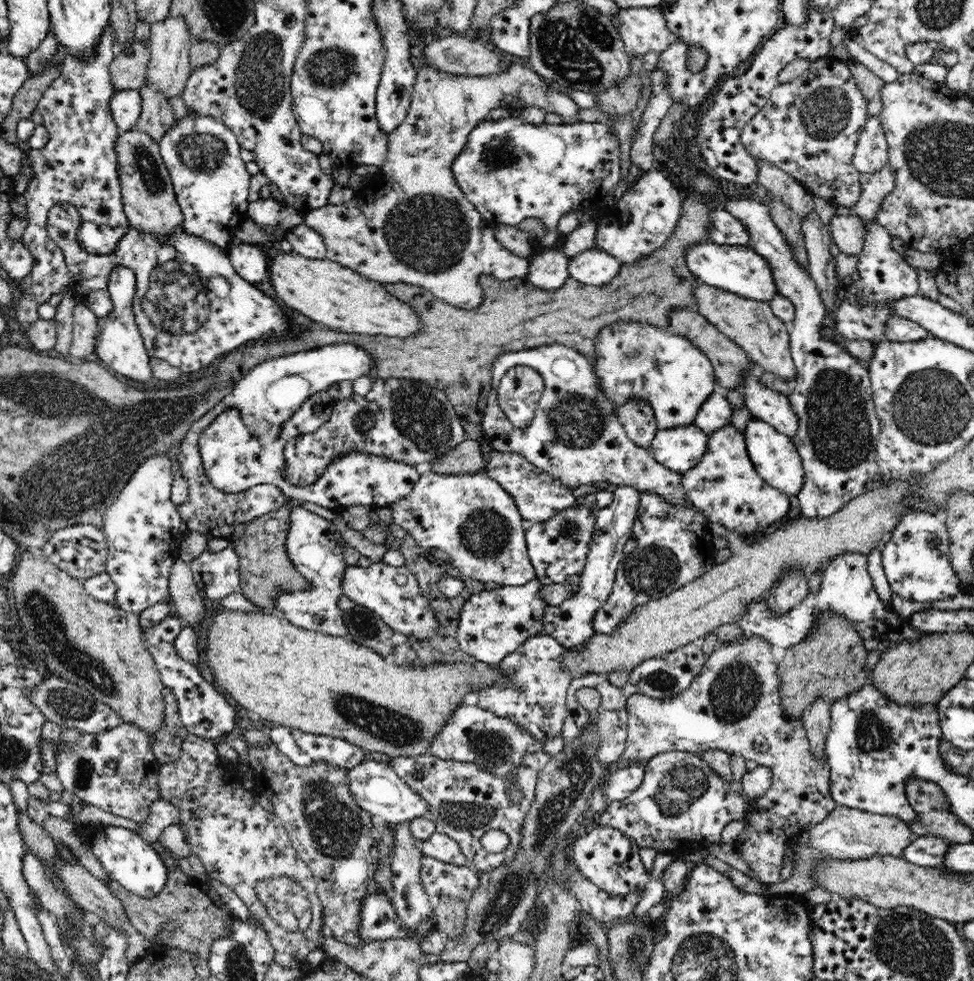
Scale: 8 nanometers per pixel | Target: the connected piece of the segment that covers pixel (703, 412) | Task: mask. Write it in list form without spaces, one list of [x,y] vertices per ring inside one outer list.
[[[713,392],[698,410],[694,424],[702,433],[710,436],[724,429],[726,424],[731,424],[733,411],[725,396]]]

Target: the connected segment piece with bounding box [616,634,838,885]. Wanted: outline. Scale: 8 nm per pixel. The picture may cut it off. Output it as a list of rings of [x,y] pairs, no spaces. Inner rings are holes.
[[[757,634],[742,636],[740,640],[721,646],[709,654],[701,674],[694,677],[682,694],[662,701],[634,693],[626,701],[626,710],[627,739],[625,750],[616,766],[645,763],[662,752],[701,754],[706,750],[716,749],[769,767],[772,774],[770,789],[760,799],[752,802],[752,812],[746,819],[745,828],[734,842],[736,850],[761,883],[768,885],[778,882],[789,841],[802,836],[803,828],[809,824],[823,822],[838,806],[831,794],[829,766],[826,759],[819,760],[811,754],[802,716],[786,721],[786,716],[782,713],[778,662],[772,657],[771,644]]]

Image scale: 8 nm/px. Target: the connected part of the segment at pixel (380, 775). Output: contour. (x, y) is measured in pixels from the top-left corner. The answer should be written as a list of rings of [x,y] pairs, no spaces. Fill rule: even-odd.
[[[368,757],[364,762],[358,763],[348,771],[349,788],[355,802],[362,810],[370,812],[372,816],[384,818],[386,823],[396,825],[408,822],[410,819],[429,816],[428,803],[424,798],[418,797],[414,790],[397,776],[396,771],[388,761],[378,757]]]

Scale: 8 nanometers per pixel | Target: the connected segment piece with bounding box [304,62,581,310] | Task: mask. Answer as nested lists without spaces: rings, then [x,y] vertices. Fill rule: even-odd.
[[[430,62],[415,72],[412,91],[412,104],[406,118],[389,132],[388,154],[378,172],[378,186],[365,185],[358,188],[356,194],[348,202],[339,205],[328,203],[319,209],[304,214],[304,222],[317,230],[324,239],[326,259],[337,262],[355,273],[362,274],[380,285],[400,282],[420,286],[429,290],[439,300],[464,308],[475,310],[483,304],[485,292],[482,291],[479,279],[481,275],[494,275],[498,279],[525,278],[529,271],[527,259],[511,256],[501,245],[489,238],[489,222],[466,199],[452,170],[453,162],[465,148],[469,134],[474,128],[486,120],[488,112],[494,108],[526,109],[537,106],[545,112],[554,112],[563,118],[566,124],[579,122],[578,104],[560,92],[552,91],[549,82],[534,72],[528,65],[511,62],[500,72],[490,76],[466,76],[470,82],[440,82],[440,80],[458,80]]]

